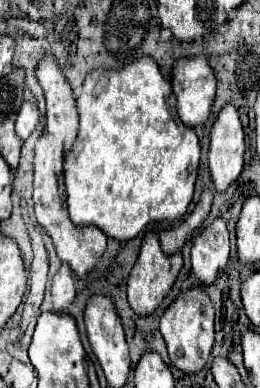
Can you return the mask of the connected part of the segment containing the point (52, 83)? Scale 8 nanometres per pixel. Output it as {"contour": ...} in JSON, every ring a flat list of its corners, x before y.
{"contour":[[46,55,38,61,36,65,36,79,44,91,46,97,46,129,42,137,36,143,34,151,34,211,38,223,48,231,48,235,54,241,58,257,72,267,72,271,78,277,86,277,88,271,94,269,98,259,102,257,106,249,106,235,100,229,78,229,68,217,66,209,66,199,64,199,64,187,58,177,62,177,62,163,64,163,64,153,68,145,72,145,74,135,78,133,78,111,74,103,74,95,70,89,70,83,66,81,62,67,56,63,52,55]]}

